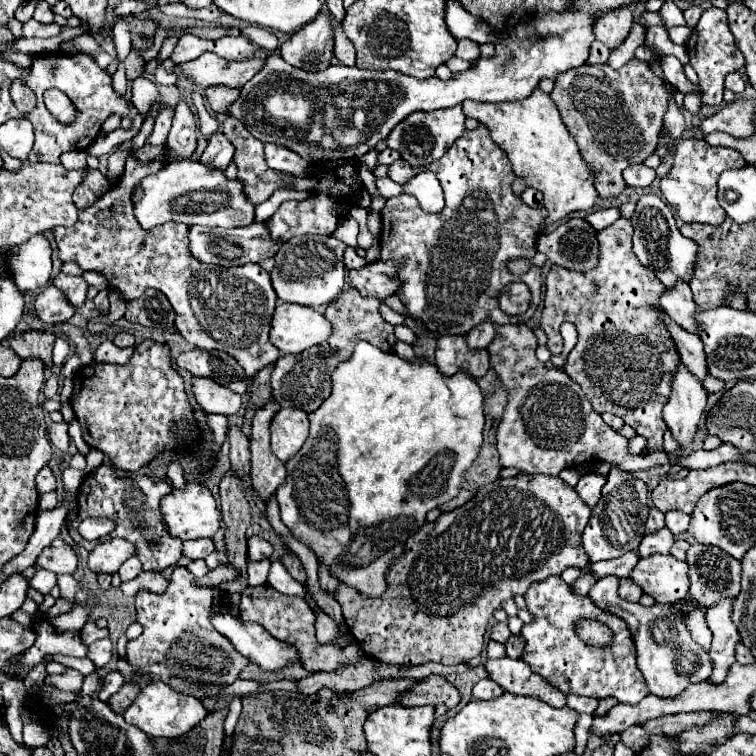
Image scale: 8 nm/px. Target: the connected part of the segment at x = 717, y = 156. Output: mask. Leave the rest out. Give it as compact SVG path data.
M683 138L677 148L675 148L675 164L669 170L667 176L661 178L661 194L665 196L665 200L671 204L671 208L677 212L677 216L683 222L705 222L705 224L721 224L727 216L721 210L719 202L717 202L717 180L721 176L723 170L727 168L743 168L747 162L743 160L743 156L737 150L731 148L721 148L721 146L709 146L703 138Z

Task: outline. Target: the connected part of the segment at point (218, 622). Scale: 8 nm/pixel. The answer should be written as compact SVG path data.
M211 614L211 624L221 632L235 650L247 656L251 662L257 662L263 670L281 670L289 662L297 662L297 650L285 642L275 640L263 626L243 622L233 614Z

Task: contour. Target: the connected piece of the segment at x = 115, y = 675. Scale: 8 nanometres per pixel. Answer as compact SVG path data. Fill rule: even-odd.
M113 670L113 672L109 672L109 674L105 674L103 678L101 678L101 690L97 692L97 698L101 700L101 702L105 702L111 694L115 694L119 688L123 686L123 676L117 672L117 670Z

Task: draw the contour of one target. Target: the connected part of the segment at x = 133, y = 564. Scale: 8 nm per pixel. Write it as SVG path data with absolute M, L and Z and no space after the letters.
M133 556L133 558L129 558L121 568L119 568L119 578L121 578L121 582L127 582L127 580L133 580L133 578L137 578L141 574L141 564L139 564L139 560Z

